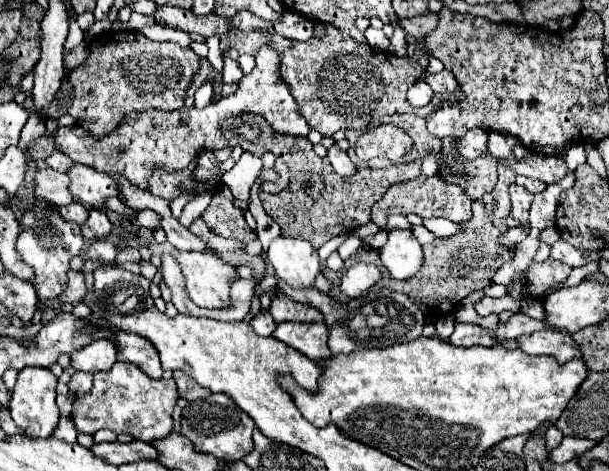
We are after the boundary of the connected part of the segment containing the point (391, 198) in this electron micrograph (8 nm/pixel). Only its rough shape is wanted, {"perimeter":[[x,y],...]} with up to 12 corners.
{"perimeter":[[439,177],[393,185],[371,221],[417,213],[454,223],[471,219],[471,199]]}

